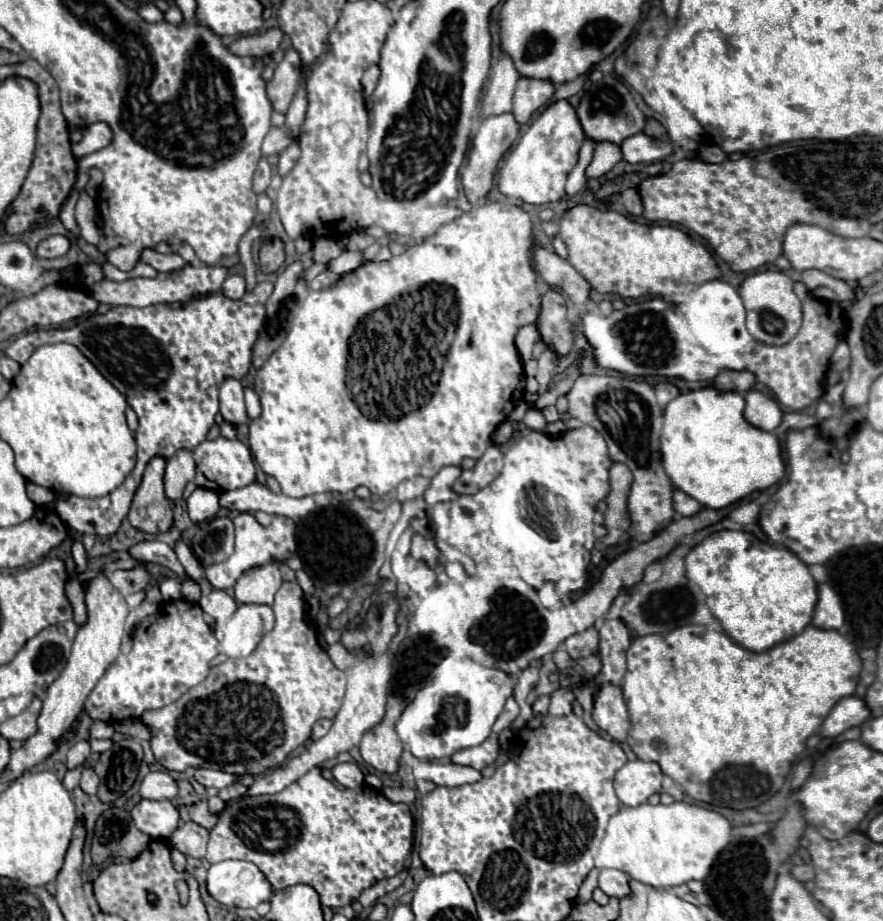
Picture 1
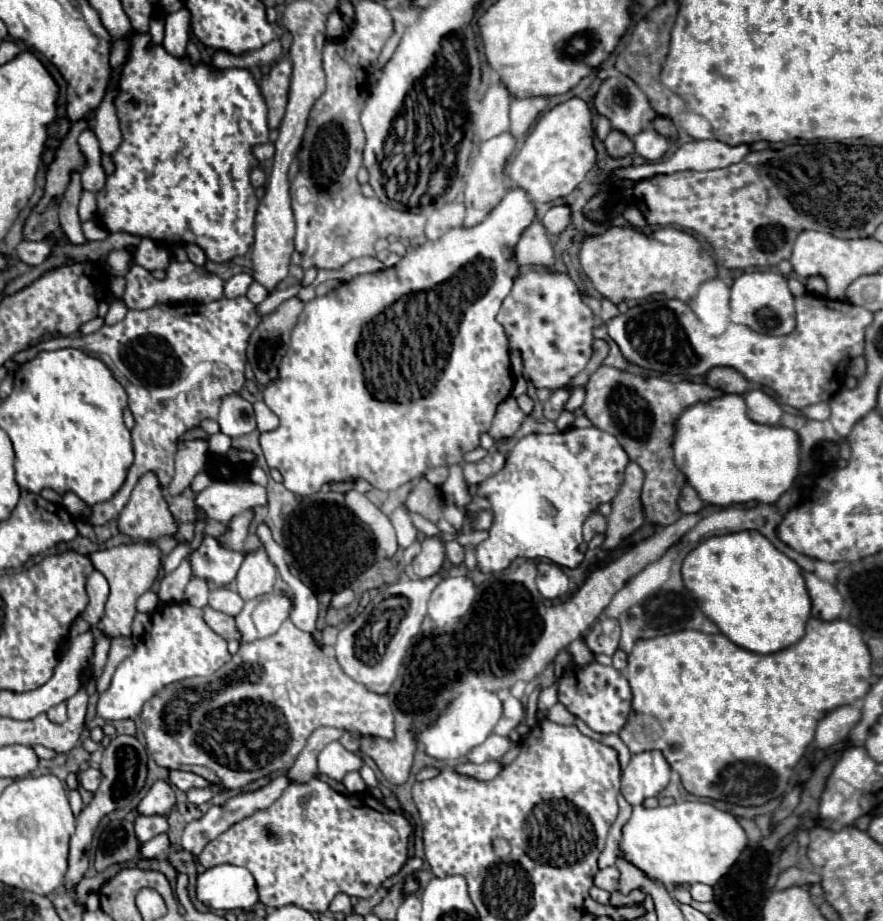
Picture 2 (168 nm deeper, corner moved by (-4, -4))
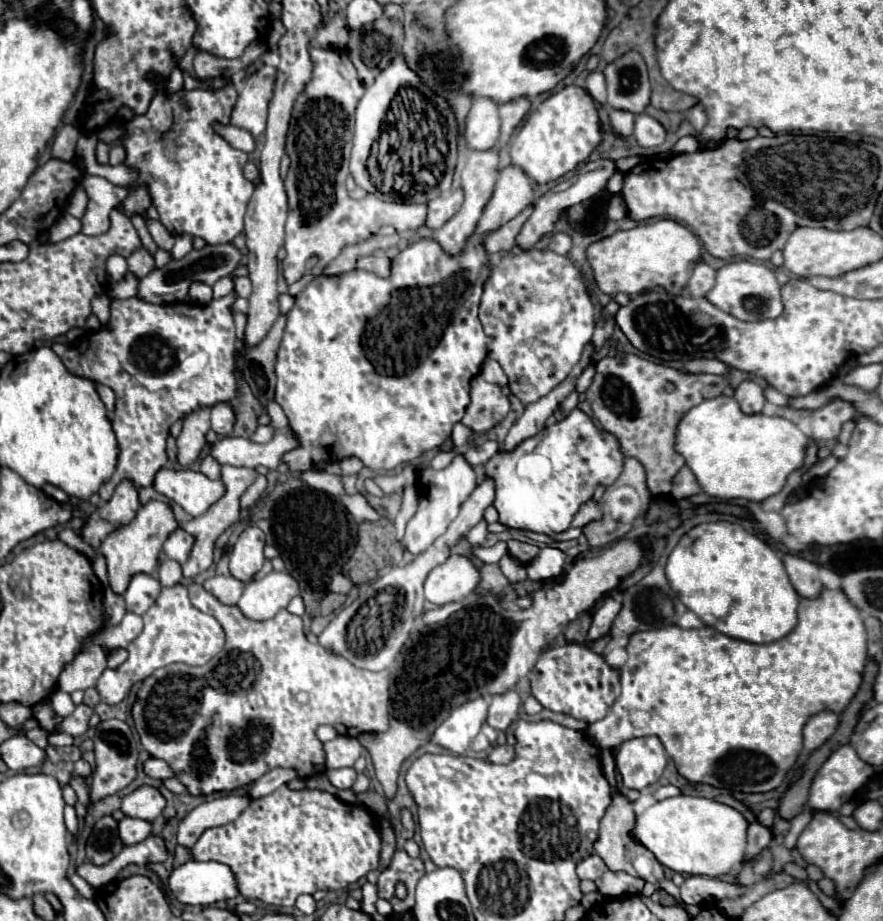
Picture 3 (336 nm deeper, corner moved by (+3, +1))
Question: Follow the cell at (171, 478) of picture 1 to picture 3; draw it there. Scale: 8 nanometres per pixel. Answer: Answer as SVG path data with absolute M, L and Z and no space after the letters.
M199 408L183 420L183 430L177 438L177 450L179 450L177 462L183 468L193 464L203 452L205 434L211 428L209 426L209 414L211 414L211 408Z

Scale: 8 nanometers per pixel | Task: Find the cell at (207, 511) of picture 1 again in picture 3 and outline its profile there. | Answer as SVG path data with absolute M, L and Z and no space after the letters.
M163 560L159 564L157 576L159 576L161 586L175 586L181 580L181 576L183 576L181 574L181 564L175 562L175 560Z

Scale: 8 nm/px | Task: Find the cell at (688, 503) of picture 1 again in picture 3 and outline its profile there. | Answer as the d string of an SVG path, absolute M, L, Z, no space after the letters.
M683 466L679 470L679 474L673 478L673 490L671 490L673 498L681 500L681 498L689 498L689 496L699 494L699 492L701 492L699 482L695 482L695 476L691 474L689 466Z

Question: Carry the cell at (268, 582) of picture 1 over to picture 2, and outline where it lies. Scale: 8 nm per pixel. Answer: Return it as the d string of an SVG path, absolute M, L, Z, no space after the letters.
M264 549L248 553L238 571L238 577L236 577L238 595L242 595L244 601L250 601L258 595L266 595L266 593L274 591L276 575L278 575L276 567L268 559Z

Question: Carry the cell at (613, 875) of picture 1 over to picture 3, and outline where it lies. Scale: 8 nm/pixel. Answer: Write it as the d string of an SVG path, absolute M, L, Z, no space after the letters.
M589 854L585 860L579 862L577 866L577 876L581 880L597 880L603 872L607 870L605 862L597 854Z

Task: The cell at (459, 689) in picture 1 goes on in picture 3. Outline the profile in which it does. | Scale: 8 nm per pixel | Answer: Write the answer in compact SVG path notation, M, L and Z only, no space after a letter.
M475 698L451 712L451 716L435 730L431 742L451 750L453 754L463 754L471 740L479 734L487 718L487 698Z

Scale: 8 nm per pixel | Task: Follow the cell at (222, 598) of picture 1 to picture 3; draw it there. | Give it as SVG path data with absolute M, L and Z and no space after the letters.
M213 576L205 580L203 586L223 604L237 604L245 590L245 582L239 582L231 576Z

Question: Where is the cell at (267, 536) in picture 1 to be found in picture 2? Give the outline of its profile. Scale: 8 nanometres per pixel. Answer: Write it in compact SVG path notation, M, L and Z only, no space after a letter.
M204 537L202 545L192 553L192 573L196 577L204 577L204 579L216 583L218 587L226 587L236 579L236 573L238 573L238 567L242 565L244 553L232 553L222 547L216 547L214 551L216 551L214 557L210 553L210 561L208 561L206 537Z

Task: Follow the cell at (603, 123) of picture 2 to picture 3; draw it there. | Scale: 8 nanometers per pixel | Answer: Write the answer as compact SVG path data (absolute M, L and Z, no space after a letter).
M595 70L587 76L587 92L599 102L599 104L605 104L607 102L607 94L605 94L605 78L603 78L603 72Z

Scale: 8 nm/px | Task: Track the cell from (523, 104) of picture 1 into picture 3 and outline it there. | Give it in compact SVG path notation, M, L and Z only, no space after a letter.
M517 98L513 102L501 104L499 106L499 116L501 116L501 136L499 136L499 144L505 146L513 134L513 130L521 124L521 120L525 118L525 114L529 112L531 102L527 98Z

